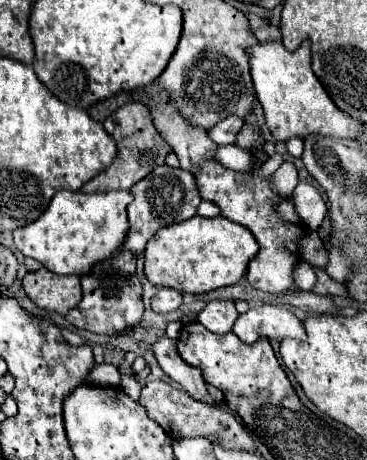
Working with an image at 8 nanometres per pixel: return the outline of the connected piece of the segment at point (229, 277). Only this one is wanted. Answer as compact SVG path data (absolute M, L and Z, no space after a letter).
M193 216L191 220L165 226L155 234L155 238L147 242L145 274L155 286L167 286L189 294L203 294L215 288L237 284L245 276L247 266L255 256L257 242L245 226L239 226L237 222L231 222L223 216Z

